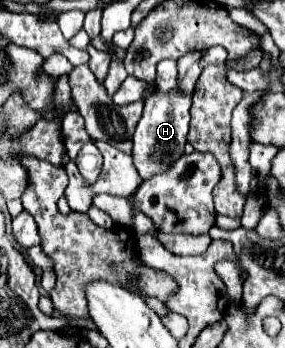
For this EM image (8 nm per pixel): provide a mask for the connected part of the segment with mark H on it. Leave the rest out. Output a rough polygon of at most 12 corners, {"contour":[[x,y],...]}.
{"contour":[[176,61],[156,71],[132,159],[144,179],[184,153],[192,97],[178,93]]}

